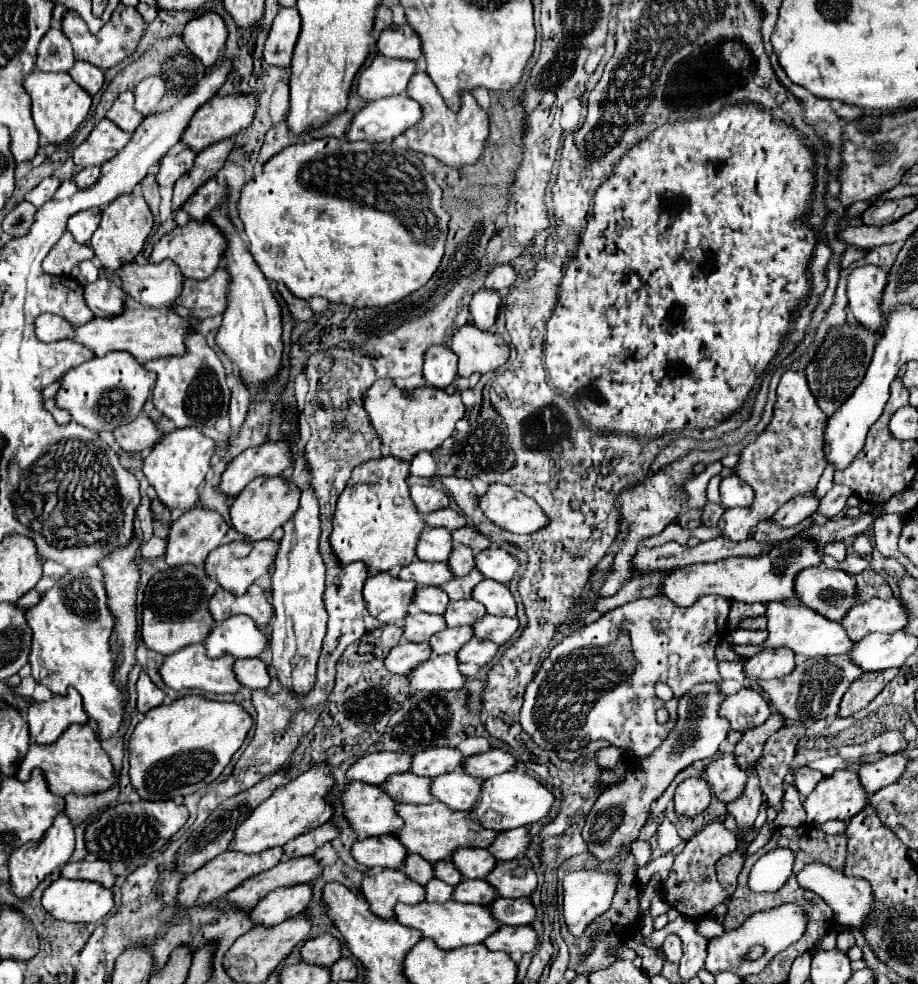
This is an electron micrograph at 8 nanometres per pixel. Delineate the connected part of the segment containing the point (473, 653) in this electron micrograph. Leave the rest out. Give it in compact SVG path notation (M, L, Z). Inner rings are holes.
M472 638L468 640L468 644L464 644L464 648L460 648L460 652L456 654L460 662L472 662L476 666L486 666L498 652L498 646L492 644L490 640L480 640L480 638Z

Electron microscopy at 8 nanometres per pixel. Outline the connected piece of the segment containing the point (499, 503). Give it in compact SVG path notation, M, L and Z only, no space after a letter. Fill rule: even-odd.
M500 482L490 484L488 490L478 496L478 506L490 522L494 522L498 528L514 532L514 534L532 534L548 524L548 518L544 516L542 508L532 498L528 498L522 492L518 492L506 484L500 484Z

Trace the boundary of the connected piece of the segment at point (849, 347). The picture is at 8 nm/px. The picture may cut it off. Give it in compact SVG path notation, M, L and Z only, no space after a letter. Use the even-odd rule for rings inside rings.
M846 322L842 326L834 326L832 330L834 332L828 332L828 336L824 338L822 346L818 348L814 360L804 370L808 386L826 416L832 416L844 404L844 400L850 398L854 388L862 382L862 376L866 374L866 368L872 360L874 346L876 346L878 338L882 336L882 330L872 332L858 322Z

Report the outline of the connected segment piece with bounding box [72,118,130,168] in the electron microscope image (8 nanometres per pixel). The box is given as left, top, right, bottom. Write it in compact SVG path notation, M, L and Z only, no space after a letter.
M108 118L100 120L96 128L90 132L90 136L74 150L72 160L74 164L86 168L86 166L102 166L108 162L120 148L126 146L130 140L130 134L120 130L116 124L112 124Z

